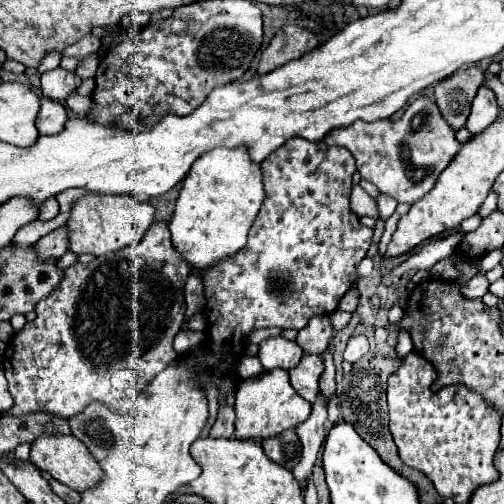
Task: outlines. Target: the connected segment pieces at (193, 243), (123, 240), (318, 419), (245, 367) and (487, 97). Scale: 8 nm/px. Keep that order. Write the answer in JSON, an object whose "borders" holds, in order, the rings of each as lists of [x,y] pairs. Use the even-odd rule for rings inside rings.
{"borders":[[[[244,146],[216,148],[202,154],[184,178],[176,212],[170,220],[176,250],[182,252],[190,266],[204,272],[246,244],[250,224],[254,222],[264,198],[266,192],[260,164],[250,162]]],[[[86,194],[72,204],[66,220],[68,228],[68,250],[74,254],[104,256],[118,248],[126,248],[142,240],[148,226],[154,222],[154,208],[134,196],[108,196],[108,194]]],[[[318,392],[318,400],[312,404],[312,414],[308,416],[306,422],[296,426],[296,434],[302,442],[302,458],[300,458],[298,466],[294,468],[294,476],[298,482],[304,482],[312,474],[312,466],[314,466],[318,452],[322,448],[322,442],[326,438],[326,426],[324,426],[326,420],[328,420],[326,396],[322,392]]],[[[242,356],[240,360],[238,360],[238,366],[236,366],[236,370],[238,370],[238,376],[242,378],[242,380],[246,380],[246,378],[256,378],[256,376],[260,376],[264,370],[256,370],[260,366],[260,362],[258,362],[258,358],[256,356]]],[[[480,86],[474,102],[472,102],[472,112],[468,116],[468,122],[466,122],[466,128],[472,132],[472,134],[480,134],[484,132],[498,116],[500,108],[496,104],[496,96],[490,88],[486,86]]]]}

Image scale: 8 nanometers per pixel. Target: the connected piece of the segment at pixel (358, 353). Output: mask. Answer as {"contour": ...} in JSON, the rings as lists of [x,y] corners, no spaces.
{"contour":[[[352,336],[348,340],[348,346],[344,350],[344,360],[346,362],[356,362],[358,358],[362,358],[368,352],[368,338],[366,336]]]}

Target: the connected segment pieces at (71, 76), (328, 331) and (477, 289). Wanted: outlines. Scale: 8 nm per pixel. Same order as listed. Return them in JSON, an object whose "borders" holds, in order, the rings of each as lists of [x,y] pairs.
{"borders":[[[[54,68],[50,72],[42,74],[42,92],[44,96],[64,102],[78,86],[80,86],[80,78],[74,72],[62,70],[62,68]]],[[[314,316],[308,322],[308,326],[298,330],[296,342],[306,354],[322,354],[330,342],[332,334],[334,334],[334,330],[332,330],[328,316]]],[[[478,274],[478,276],[474,276],[472,280],[468,280],[468,282],[462,286],[462,294],[464,294],[466,298],[482,298],[482,296],[488,292],[488,288],[490,288],[488,278],[486,278],[484,274]]]]}

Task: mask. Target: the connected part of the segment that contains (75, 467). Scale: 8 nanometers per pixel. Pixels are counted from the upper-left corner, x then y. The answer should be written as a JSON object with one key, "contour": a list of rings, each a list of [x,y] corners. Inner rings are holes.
{"contour":[[[44,434],[38,436],[32,442],[32,452],[30,452],[30,460],[44,472],[48,472],[52,478],[56,478],[58,482],[82,492],[92,488],[100,478],[102,478],[102,468],[98,466],[98,462],[94,460],[94,456],[86,450],[86,446],[82,442],[78,442],[72,434],[68,436],[58,436],[58,434]]]}

